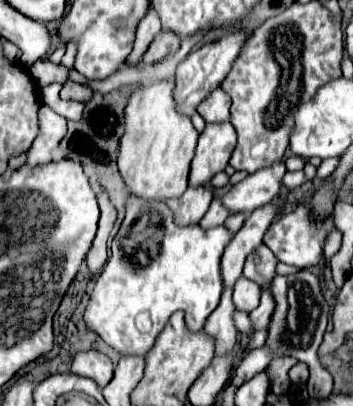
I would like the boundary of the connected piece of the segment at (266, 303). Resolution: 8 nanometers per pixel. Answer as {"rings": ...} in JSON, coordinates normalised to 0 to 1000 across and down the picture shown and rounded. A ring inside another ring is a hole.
{"rings":[[[742,719],[742,739],[737,739],[737,754],[725,764],[708,768],[708,788],[714,788],[714,803],[720,803],[720,818],[742,813],[759,803],[765,793],[765,778],[776,768],[776,734],[759,724],[759,719]]]}

